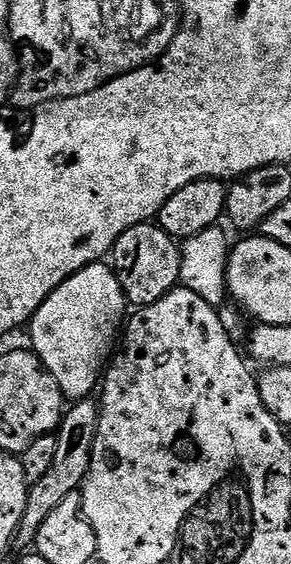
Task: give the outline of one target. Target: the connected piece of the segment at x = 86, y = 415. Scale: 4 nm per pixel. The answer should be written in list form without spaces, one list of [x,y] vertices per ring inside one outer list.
[[[83,399],[75,401],[62,414],[62,424],[58,426],[56,434],[58,442],[56,443],[56,456],[52,462],[52,468],[44,474],[44,479],[40,479],[40,483],[29,486],[26,495],[26,506],[24,507],[24,515],[22,522],[18,528],[17,544],[33,546],[38,540],[38,532],[40,527],[44,527],[44,519],[48,519],[48,515],[52,515],[52,511],[56,507],[60,507],[60,503],[64,503],[64,499],[68,499],[68,495],[79,492],[82,487],[82,480],[88,475],[88,467],[92,459],[92,447],[96,439],[96,427],[98,426],[98,407],[99,402],[94,399]]]

